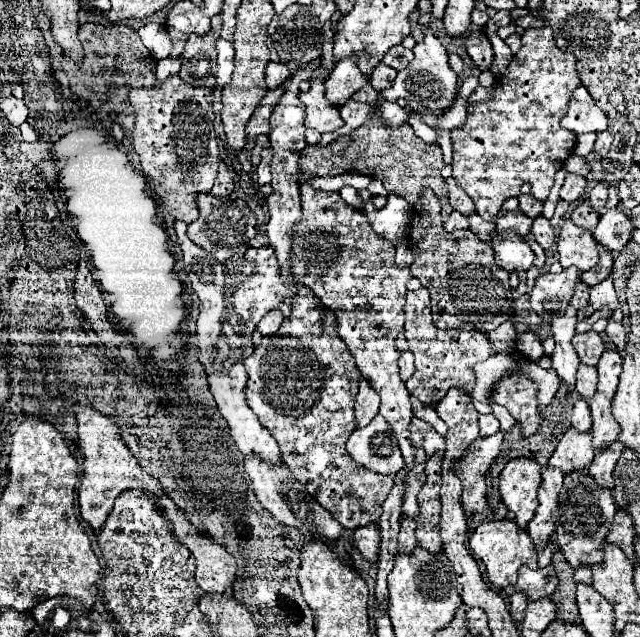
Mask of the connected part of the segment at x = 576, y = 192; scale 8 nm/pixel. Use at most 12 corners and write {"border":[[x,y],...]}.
{"border":[[567,174],[561,200],[575,202],[587,186],[583,176]]}

